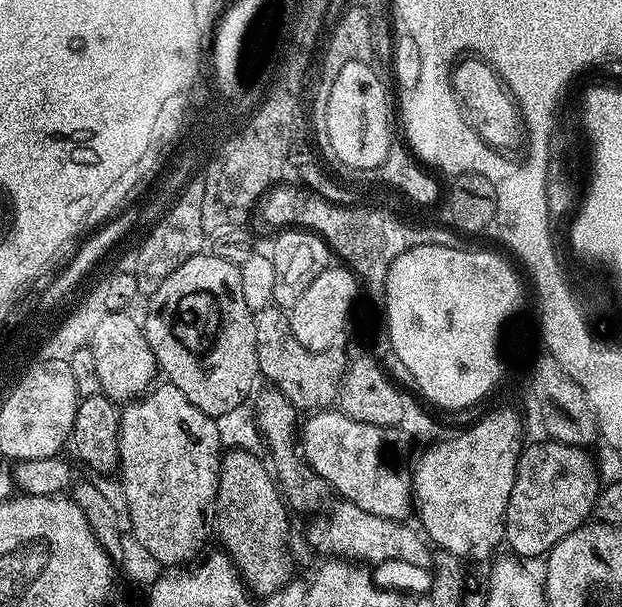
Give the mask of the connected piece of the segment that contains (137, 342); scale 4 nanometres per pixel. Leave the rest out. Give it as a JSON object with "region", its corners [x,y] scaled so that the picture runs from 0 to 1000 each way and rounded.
{"region":[[[201,512],[178,516],[141,555],[141,578],[151,598],[162,651],[182,662],[220,659],[249,631],[251,601],[230,535],[211,527]]]}

